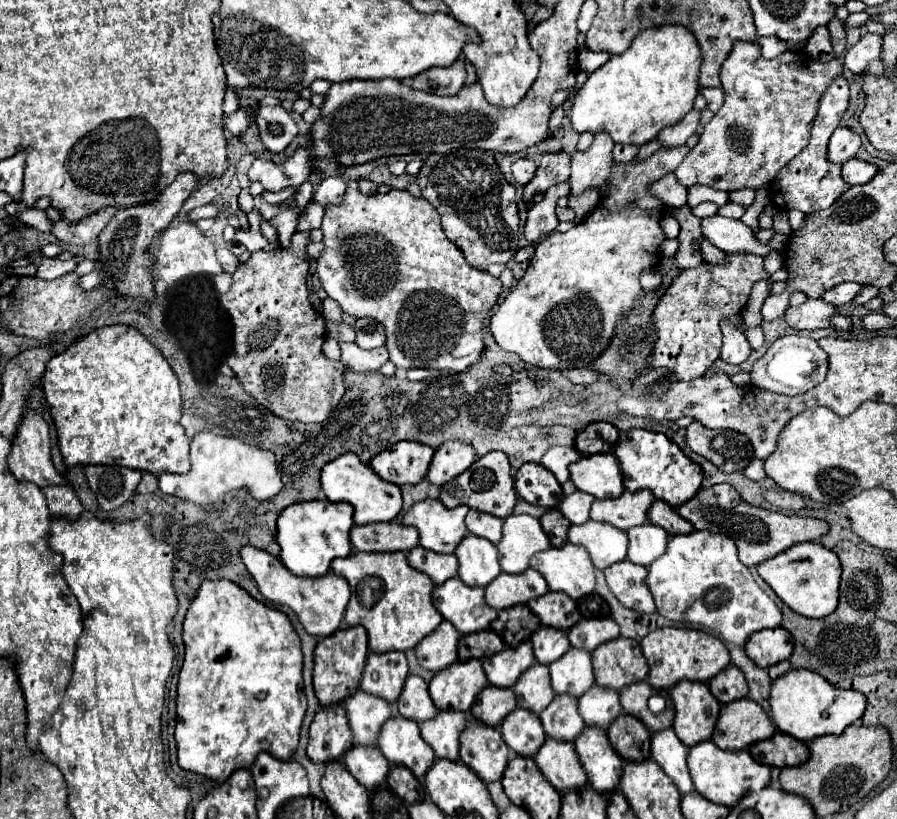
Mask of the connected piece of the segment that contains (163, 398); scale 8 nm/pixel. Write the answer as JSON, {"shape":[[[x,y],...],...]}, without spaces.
{"shape":[[[123,324],[105,326],[73,342],[63,354],[49,360],[41,386],[57,428],[59,450],[63,452],[63,462],[67,466],[127,466],[155,476],[161,472],[185,474],[189,470],[189,441],[192,438],[185,436],[181,422],[183,396],[179,394],[177,376],[161,352],[135,328]]]}

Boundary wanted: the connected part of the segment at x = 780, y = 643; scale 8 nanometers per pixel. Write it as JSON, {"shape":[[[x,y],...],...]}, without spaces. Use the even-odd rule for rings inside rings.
{"shape":[[[785,628],[755,632],[745,644],[747,656],[761,668],[771,668],[793,654],[793,638]]]}

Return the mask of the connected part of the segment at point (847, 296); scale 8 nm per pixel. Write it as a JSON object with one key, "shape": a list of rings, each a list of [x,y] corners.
{"shape":[[[843,282],[843,284],[835,286],[833,290],[825,292],[825,294],[821,296],[821,300],[829,302],[829,304],[833,304],[833,306],[841,306],[841,304],[851,302],[851,300],[855,298],[855,294],[857,294],[861,288],[863,288],[861,284],[855,284],[855,282]]]}

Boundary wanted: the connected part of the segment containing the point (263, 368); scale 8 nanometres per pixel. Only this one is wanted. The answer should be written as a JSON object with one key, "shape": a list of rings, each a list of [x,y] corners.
{"shape":[[[295,232],[289,250],[251,254],[245,264],[237,266],[233,284],[221,298],[233,322],[229,368],[261,406],[291,422],[323,422],[345,392],[341,362],[325,358],[321,352],[325,320],[313,310],[307,294],[307,244],[309,234]]]}

